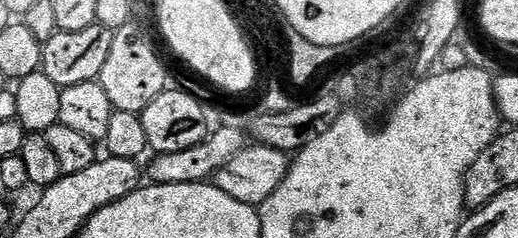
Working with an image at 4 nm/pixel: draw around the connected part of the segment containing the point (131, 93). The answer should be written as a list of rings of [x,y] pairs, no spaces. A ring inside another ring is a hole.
[[[137,24],[114,31],[108,61],[96,81],[104,88],[104,92],[108,92],[108,100],[112,100],[115,110],[133,114],[141,114],[144,108],[148,108],[148,104],[152,104],[152,100],[156,100],[156,96],[160,96],[168,88],[166,66]]]

